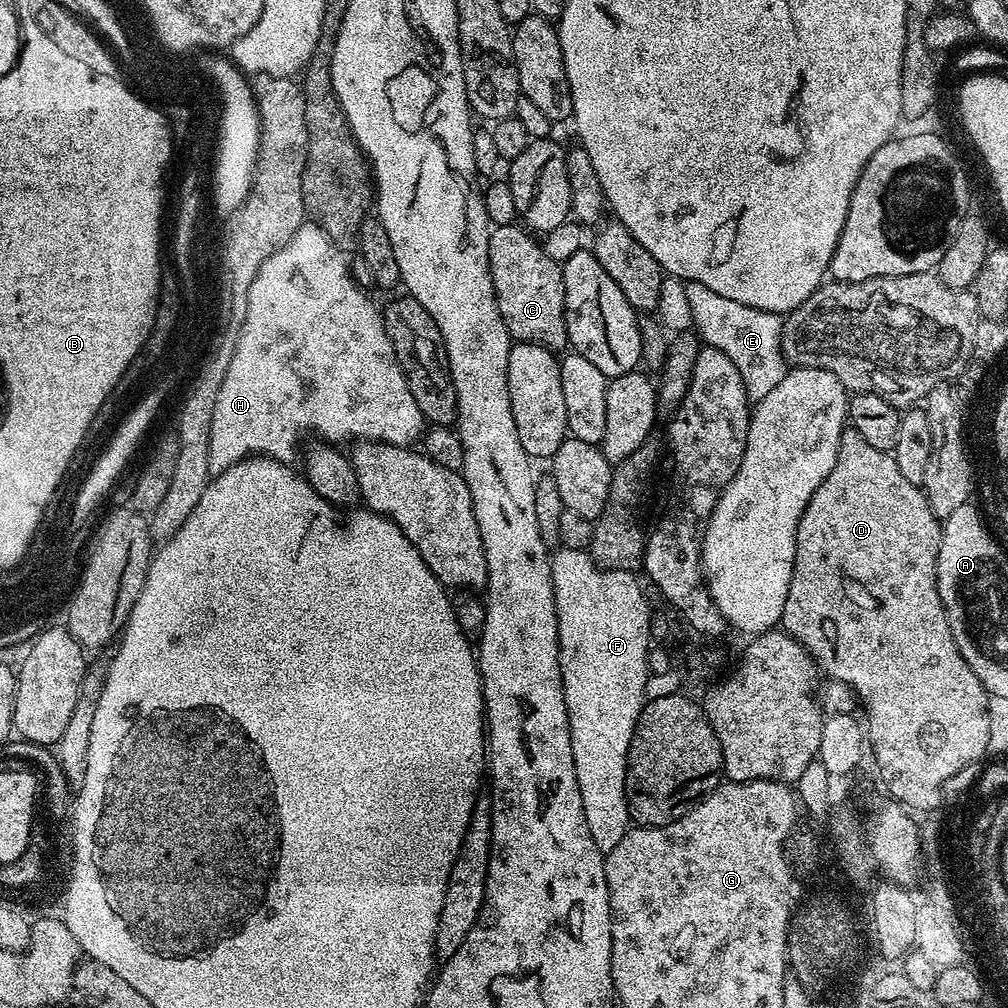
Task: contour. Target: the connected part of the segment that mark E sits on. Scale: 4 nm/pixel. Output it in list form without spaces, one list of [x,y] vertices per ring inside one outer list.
[[[689,280],[683,285],[682,300],[688,303],[688,312],[692,315],[691,327],[701,341],[709,348],[722,350],[722,354],[726,354],[726,358],[738,366],[738,374],[742,374],[749,401],[766,398],[766,394],[770,394],[770,390],[782,382],[786,361],[780,352],[780,335],[784,329],[781,313],[742,306],[742,302],[734,302],[734,298],[714,294],[710,286],[702,286],[702,282],[697,280]]]

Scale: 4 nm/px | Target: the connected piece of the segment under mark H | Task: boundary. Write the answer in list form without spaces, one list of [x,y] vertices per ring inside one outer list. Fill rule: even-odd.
[[[311,222],[301,224],[300,228],[270,258],[262,262],[258,274],[254,274],[254,282],[250,282],[250,290],[244,296],[245,314],[241,322],[239,334],[234,339],[232,357],[228,363],[228,369],[224,372],[222,386],[218,390],[218,402],[214,402],[212,411],[212,425],[210,426],[210,442],[208,443],[208,470],[209,473],[224,472],[230,466],[234,466],[240,460],[248,457],[268,456],[272,460],[292,462],[297,459],[296,439],[300,432],[317,432],[319,439],[324,442],[340,442],[336,440],[348,440],[359,442],[361,440],[375,440],[382,444],[399,444],[412,446],[421,439],[426,428],[426,421],[422,410],[418,410],[418,402],[414,402],[414,394],[410,394],[410,386],[404,377],[404,371],[396,360],[394,346],[390,346],[390,338],[384,329],[384,317],[368,301],[368,296],[356,285],[352,272],[348,269],[348,260],[343,256],[341,245],[334,243],[322,228]]]

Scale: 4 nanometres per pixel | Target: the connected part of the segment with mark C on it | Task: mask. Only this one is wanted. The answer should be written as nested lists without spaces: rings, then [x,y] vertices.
[[[516,222],[493,227],[488,237],[488,269],[494,282],[498,310],[513,341],[543,344],[556,350],[568,344],[564,321],[564,273],[561,265],[547,256],[543,243],[531,231]]]

